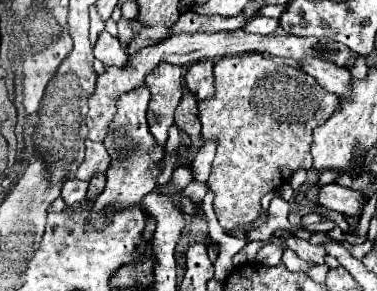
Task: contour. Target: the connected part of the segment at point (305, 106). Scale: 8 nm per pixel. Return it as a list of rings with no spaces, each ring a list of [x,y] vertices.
[[[249,52],[249,54],[241,54],[241,56],[225,56],[225,58],[219,58],[215,62],[215,94],[203,102],[197,102],[197,108],[199,108],[199,120],[201,120],[201,134],[203,134],[203,140],[205,142],[211,142],[215,140],[217,144],[217,156],[213,160],[213,166],[211,166],[211,176],[207,180],[207,186],[209,190],[213,192],[213,210],[215,210],[215,216],[221,224],[221,228],[225,230],[233,230],[235,226],[239,224],[251,224],[259,218],[259,214],[263,212],[261,208],[261,198],[271,192],[271,190],[279,190],[285,182],[289,182],[293,170],[299,170],[299,168],[305,168],[309,170],[313,166],[311,162],[311,134],[313,134],[313,128],[315,126],[321,126],[323,122],[327,122],[331,118],[331,114],[337,110],[339,106],[339,98],[331,92],[325,92],[321,88],[315,90],[315,78],[309,78],[305,72],[297,70],[297,68],[291,68],[291,66],[285,66],[285,64],[275,64],[273,60],[267,60],[263,58],[259,52]]]

